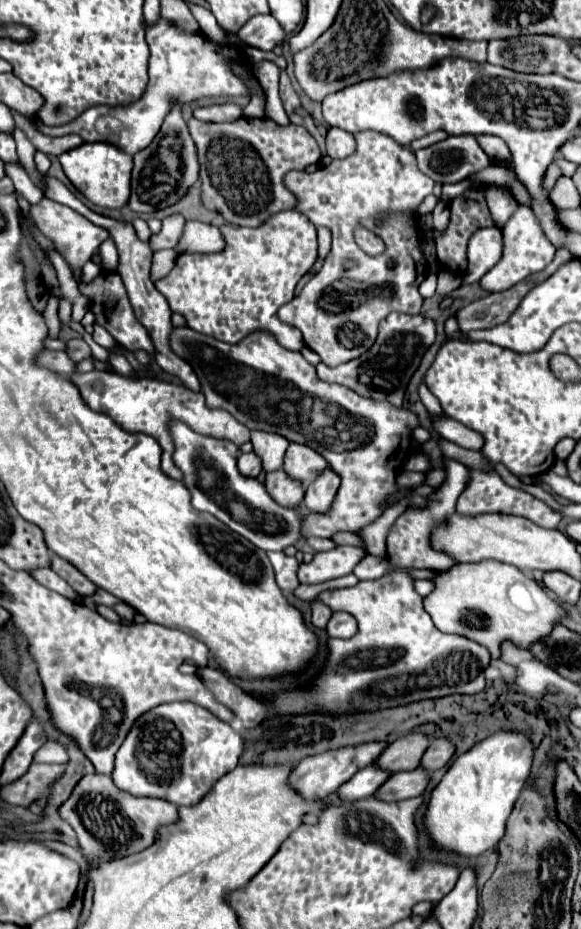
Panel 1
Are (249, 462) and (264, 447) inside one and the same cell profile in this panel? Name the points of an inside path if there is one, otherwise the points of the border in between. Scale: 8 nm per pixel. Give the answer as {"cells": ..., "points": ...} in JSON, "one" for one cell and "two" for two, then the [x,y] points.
{"cells":"two","points":[[253,451],[261,458],[264,467],[264,472]]}

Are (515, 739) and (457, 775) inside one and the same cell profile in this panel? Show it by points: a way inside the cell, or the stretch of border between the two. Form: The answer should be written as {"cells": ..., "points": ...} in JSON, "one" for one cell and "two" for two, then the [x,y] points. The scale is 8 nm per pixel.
{"cells":"one","points":[[468,761]]}

